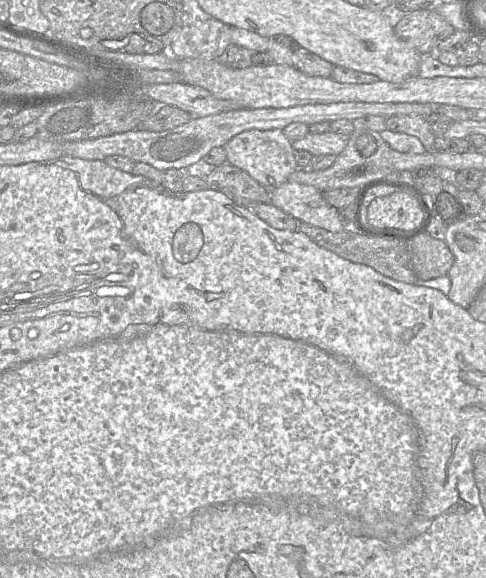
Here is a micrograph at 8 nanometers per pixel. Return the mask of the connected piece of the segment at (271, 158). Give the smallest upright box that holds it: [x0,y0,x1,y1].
[223,129,298,189]

